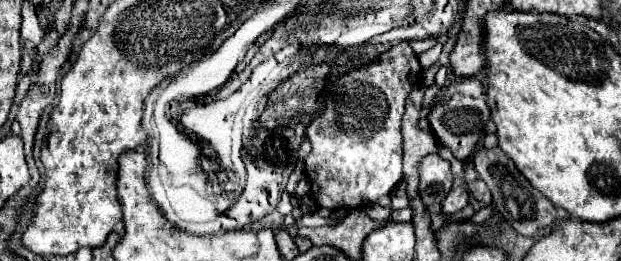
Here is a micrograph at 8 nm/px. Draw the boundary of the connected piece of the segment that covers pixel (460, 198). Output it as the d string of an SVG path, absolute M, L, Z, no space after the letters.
M454 187L450 189L450 193L444 197L442 201L442 211L446 215L454 215L456 211L464 209L468 205L468 199L470 199L470 193L464 189L464 187Z

